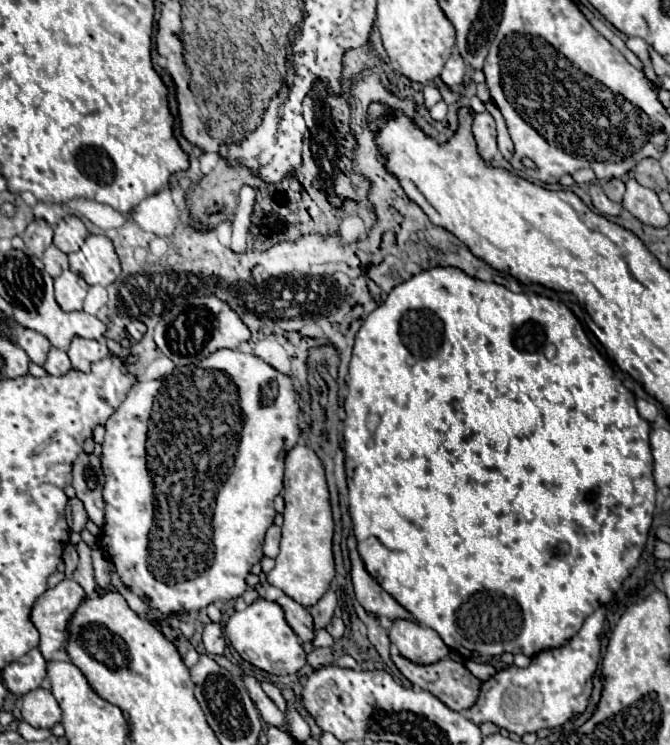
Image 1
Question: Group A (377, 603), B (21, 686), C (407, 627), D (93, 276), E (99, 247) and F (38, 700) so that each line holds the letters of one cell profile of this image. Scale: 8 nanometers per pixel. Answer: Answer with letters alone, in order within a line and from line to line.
A
B
C
D E
F

